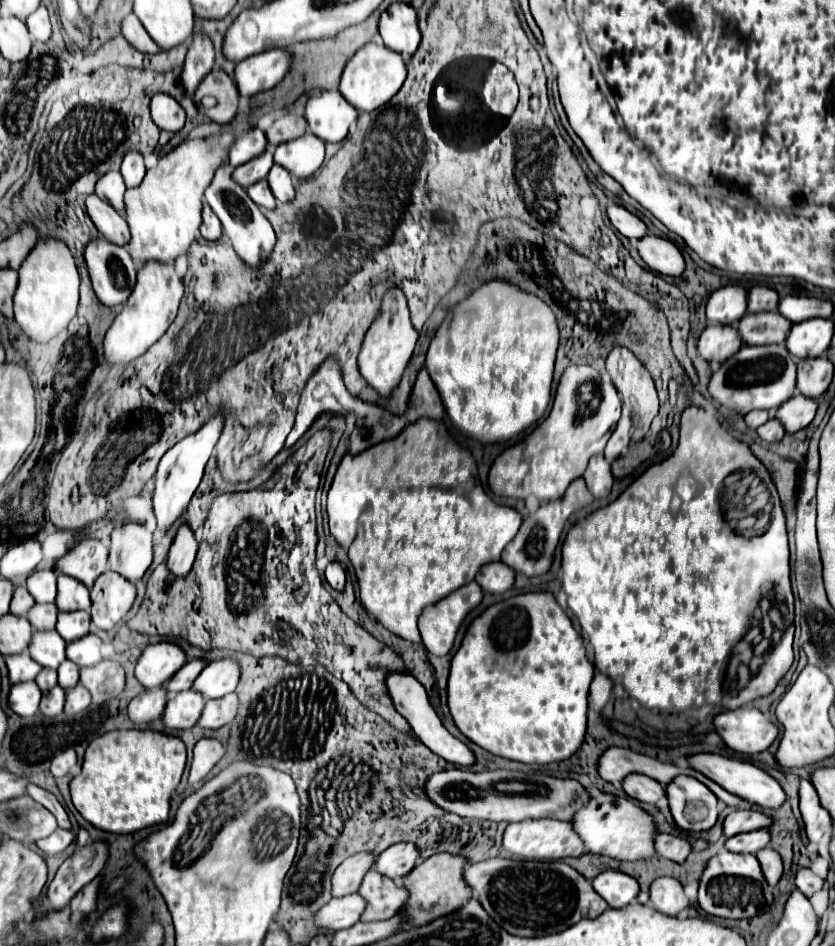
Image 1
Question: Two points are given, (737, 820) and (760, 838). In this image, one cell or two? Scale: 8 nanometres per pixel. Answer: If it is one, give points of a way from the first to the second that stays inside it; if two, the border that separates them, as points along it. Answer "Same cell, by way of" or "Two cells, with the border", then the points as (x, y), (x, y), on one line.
Two cells, with the border (726, 840), (731, 839), (734, 835), (739, 835), (740, 833), (747, 833), (748, 831), (755, 831), (756, 829), (768, 828)

